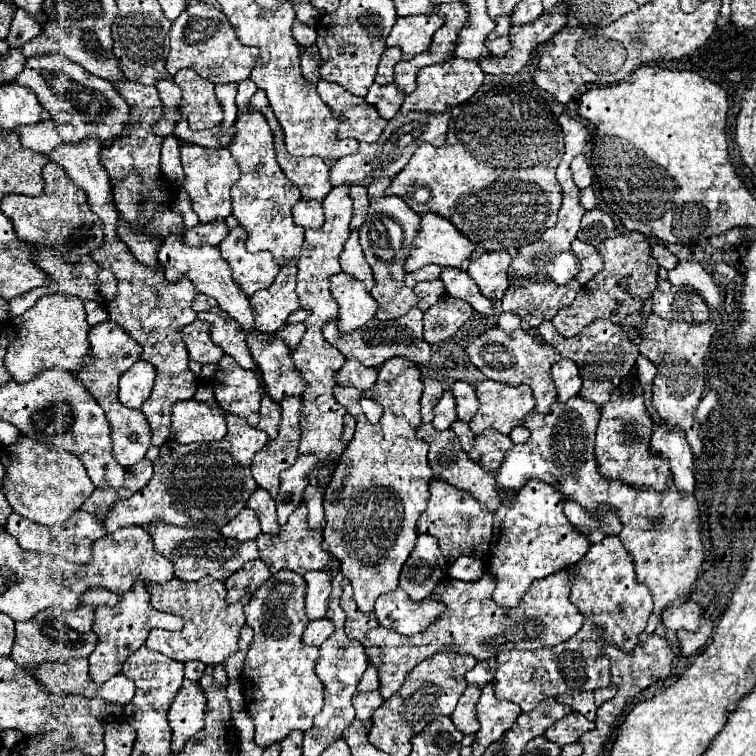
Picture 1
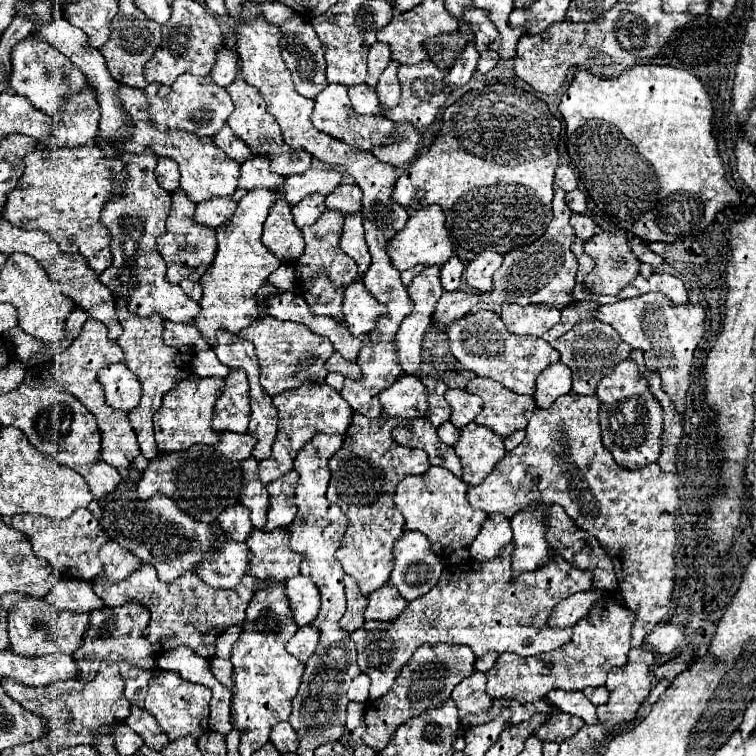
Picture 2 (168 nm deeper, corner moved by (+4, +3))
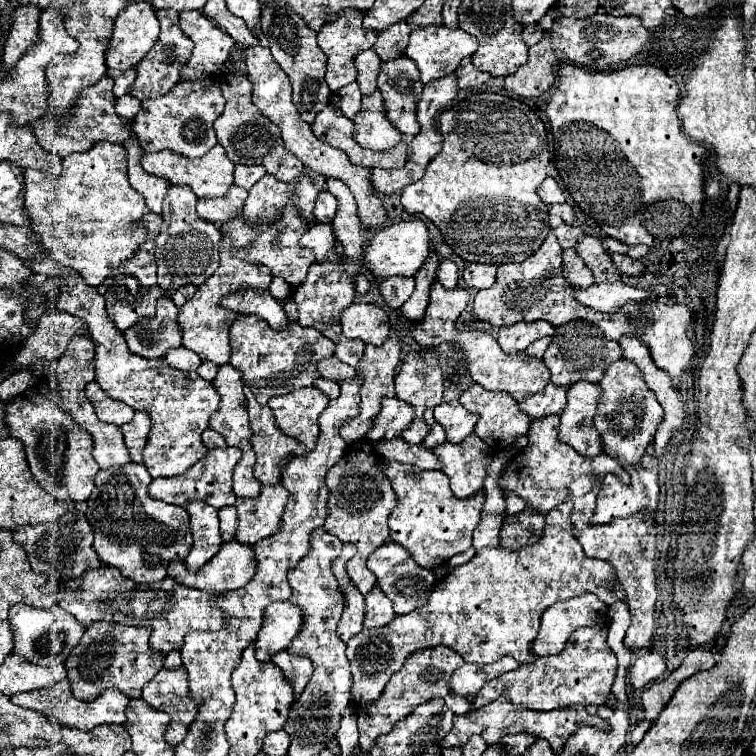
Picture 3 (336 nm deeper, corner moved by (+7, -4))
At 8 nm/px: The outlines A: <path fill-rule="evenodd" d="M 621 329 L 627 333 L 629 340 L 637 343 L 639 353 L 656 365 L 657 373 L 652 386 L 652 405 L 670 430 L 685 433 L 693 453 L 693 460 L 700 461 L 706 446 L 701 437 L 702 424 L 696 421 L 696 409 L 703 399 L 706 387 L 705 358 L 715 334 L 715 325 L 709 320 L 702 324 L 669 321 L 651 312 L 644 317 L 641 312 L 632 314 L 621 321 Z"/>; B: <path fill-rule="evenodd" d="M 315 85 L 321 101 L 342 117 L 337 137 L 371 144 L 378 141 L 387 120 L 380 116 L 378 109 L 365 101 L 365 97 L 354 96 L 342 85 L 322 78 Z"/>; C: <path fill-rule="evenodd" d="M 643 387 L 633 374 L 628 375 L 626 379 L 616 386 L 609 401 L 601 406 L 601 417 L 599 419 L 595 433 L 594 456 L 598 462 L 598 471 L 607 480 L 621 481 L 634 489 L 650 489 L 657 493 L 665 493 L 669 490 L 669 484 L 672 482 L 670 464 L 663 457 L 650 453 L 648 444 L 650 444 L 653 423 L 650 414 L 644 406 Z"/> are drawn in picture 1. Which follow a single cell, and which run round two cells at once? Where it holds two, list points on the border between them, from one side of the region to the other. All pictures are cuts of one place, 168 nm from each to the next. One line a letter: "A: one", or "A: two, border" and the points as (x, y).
A: one
B: one
C: one

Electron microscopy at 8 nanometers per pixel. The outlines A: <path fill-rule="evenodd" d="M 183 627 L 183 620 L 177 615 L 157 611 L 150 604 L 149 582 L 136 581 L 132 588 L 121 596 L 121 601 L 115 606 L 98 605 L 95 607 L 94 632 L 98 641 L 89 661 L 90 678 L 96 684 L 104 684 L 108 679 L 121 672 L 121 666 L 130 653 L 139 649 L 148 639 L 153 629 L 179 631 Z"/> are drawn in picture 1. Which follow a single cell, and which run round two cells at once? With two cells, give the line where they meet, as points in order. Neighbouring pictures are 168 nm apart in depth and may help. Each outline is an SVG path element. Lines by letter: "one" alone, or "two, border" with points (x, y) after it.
A: one

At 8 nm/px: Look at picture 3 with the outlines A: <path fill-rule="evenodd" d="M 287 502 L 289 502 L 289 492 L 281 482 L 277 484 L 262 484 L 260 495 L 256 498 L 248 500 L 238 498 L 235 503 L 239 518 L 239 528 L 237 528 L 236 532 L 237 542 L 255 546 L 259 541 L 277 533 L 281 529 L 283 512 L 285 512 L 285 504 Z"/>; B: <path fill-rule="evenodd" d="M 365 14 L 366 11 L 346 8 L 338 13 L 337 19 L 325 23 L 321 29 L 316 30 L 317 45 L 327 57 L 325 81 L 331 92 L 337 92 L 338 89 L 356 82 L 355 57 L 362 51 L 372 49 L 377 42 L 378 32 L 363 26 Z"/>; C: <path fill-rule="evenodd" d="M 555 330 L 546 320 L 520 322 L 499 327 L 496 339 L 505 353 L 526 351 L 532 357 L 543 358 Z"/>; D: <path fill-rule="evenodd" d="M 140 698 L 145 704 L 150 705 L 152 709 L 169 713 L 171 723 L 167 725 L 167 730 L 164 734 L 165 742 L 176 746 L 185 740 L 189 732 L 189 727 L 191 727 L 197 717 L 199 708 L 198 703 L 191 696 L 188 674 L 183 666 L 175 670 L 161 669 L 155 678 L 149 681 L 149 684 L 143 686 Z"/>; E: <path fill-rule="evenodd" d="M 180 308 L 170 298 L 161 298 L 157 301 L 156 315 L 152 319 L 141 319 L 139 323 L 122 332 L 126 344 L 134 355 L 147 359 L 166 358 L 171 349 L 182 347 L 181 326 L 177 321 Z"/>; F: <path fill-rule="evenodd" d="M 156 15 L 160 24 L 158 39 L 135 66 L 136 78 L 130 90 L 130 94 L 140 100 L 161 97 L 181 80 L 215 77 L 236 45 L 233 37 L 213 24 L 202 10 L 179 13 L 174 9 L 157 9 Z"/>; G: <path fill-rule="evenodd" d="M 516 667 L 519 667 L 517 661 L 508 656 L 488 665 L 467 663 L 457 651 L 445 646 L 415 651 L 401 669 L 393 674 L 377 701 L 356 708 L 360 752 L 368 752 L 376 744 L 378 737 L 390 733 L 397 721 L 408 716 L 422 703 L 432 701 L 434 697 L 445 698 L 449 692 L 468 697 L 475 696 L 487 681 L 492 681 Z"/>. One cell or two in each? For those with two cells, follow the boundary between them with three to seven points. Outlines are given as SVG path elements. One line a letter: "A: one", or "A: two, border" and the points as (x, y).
A: one
B: one
C: two, border (553, 334), (540, 336), (526, 350)
D: one
E: one
F: two, border (179, 13), (180, 29), (193, 43), (190, 56), (181, 72), (182, 79)
G: two, border (464, 662), (450, 677), (449, 687), (451, 691)

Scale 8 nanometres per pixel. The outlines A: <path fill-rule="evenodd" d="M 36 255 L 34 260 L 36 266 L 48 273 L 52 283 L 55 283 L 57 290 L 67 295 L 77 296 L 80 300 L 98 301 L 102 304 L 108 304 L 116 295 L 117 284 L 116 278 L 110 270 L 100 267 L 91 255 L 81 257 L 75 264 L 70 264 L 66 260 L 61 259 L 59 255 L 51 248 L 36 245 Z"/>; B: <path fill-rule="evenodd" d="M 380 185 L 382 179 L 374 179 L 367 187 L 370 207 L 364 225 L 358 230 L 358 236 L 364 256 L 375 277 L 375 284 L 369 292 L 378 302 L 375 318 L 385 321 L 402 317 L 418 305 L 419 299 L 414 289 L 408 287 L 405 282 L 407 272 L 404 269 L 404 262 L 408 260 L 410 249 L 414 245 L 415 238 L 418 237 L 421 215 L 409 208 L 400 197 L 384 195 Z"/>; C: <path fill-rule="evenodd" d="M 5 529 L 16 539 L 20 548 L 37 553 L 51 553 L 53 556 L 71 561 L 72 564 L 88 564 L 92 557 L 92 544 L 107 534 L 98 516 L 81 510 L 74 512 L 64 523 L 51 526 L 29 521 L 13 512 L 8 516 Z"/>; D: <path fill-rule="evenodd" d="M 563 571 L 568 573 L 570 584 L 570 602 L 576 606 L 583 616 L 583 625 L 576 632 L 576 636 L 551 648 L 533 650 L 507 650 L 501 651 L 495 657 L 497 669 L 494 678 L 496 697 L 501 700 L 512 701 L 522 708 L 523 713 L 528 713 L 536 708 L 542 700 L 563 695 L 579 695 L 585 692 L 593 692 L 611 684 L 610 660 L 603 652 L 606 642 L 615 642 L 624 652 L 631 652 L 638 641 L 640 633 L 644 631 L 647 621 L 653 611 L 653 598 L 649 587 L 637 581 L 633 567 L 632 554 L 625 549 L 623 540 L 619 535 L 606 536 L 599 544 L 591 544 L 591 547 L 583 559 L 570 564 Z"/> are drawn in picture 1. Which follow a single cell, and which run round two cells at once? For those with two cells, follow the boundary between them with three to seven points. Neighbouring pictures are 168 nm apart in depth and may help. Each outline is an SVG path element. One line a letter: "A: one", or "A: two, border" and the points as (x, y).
A: one
B: one
C: one
D: one

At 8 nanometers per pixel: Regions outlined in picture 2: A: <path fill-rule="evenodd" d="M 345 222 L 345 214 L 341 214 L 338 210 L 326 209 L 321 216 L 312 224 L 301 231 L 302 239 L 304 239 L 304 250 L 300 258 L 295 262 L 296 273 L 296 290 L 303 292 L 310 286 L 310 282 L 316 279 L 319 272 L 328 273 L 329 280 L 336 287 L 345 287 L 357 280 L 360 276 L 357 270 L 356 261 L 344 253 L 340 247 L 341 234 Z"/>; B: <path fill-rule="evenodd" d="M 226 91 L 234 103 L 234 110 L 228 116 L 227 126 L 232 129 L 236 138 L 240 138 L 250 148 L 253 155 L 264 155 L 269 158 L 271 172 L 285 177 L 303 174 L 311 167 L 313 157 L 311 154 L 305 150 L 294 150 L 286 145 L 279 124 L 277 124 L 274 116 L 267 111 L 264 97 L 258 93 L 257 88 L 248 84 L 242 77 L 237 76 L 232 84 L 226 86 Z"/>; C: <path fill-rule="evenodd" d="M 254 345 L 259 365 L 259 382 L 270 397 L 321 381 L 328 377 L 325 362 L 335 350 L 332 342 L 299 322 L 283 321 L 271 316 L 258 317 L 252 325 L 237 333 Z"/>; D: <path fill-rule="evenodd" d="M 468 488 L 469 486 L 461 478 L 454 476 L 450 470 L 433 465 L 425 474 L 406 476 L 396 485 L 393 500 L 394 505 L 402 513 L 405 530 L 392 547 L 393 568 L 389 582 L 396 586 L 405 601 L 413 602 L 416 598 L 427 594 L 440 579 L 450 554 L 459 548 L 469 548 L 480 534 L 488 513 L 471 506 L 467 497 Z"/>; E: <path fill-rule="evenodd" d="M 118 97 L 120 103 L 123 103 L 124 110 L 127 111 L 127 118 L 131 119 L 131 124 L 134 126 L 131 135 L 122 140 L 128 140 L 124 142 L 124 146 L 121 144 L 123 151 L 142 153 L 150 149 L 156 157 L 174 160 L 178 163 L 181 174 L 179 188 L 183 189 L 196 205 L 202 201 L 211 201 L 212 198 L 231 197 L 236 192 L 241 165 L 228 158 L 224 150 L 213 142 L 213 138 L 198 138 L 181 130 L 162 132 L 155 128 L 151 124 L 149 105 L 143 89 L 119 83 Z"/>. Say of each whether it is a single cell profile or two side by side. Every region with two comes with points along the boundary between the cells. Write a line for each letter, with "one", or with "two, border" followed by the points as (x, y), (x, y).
A: one
B: one
C: one
D: two, border (405, 529), (419, 531), (428, 540), (430, 548), (445, 562)
E: one

